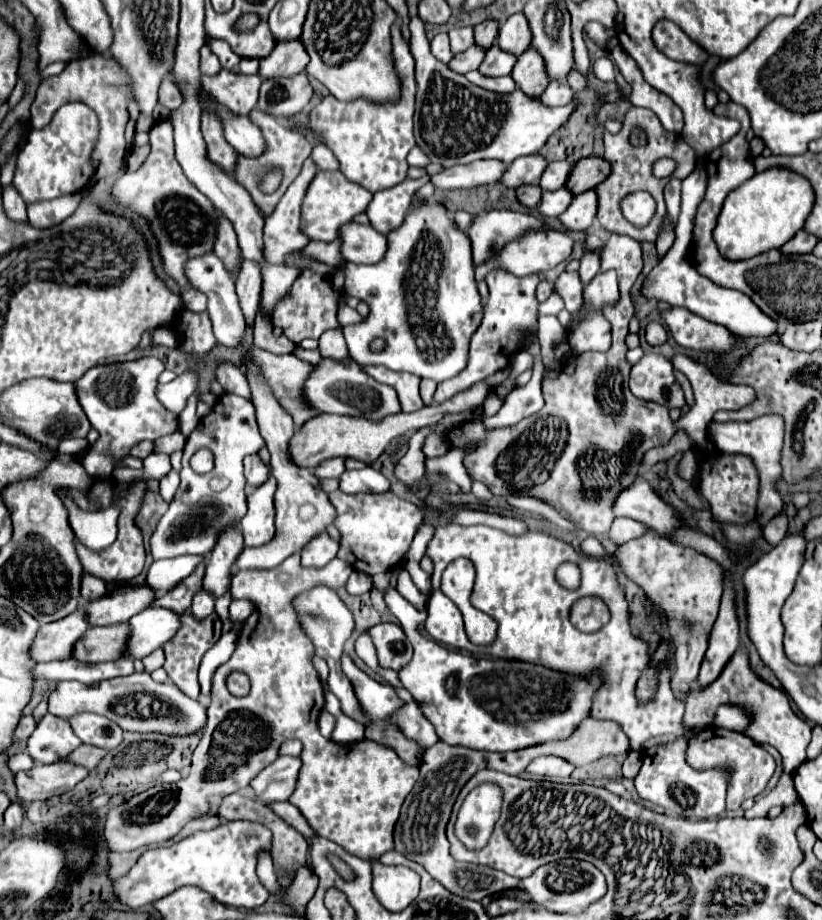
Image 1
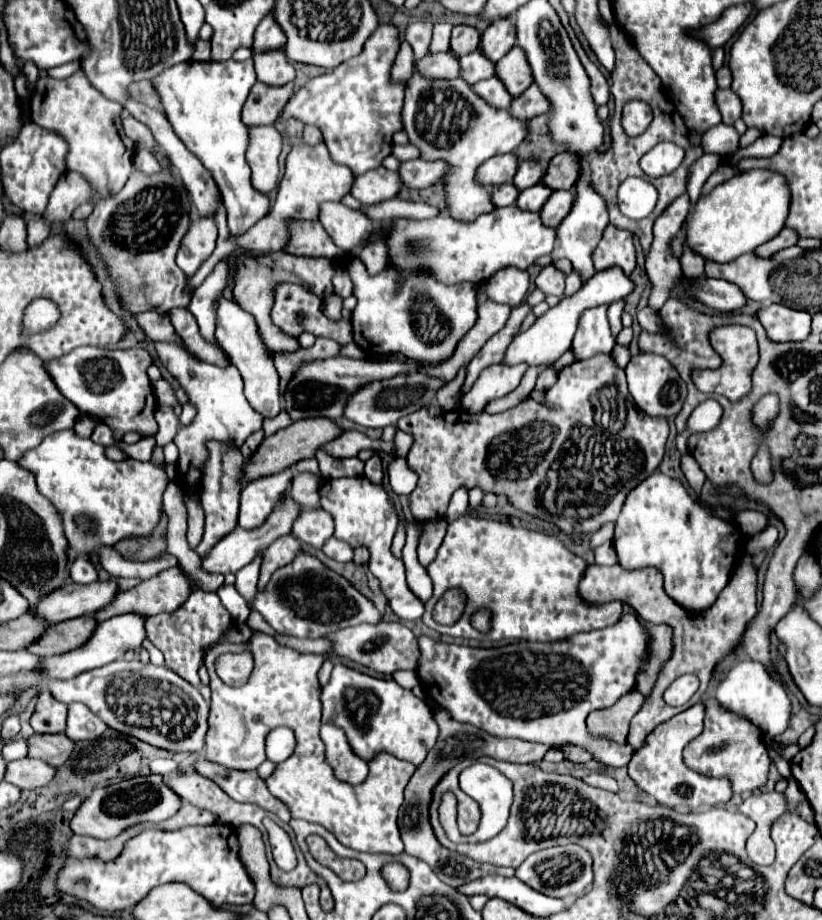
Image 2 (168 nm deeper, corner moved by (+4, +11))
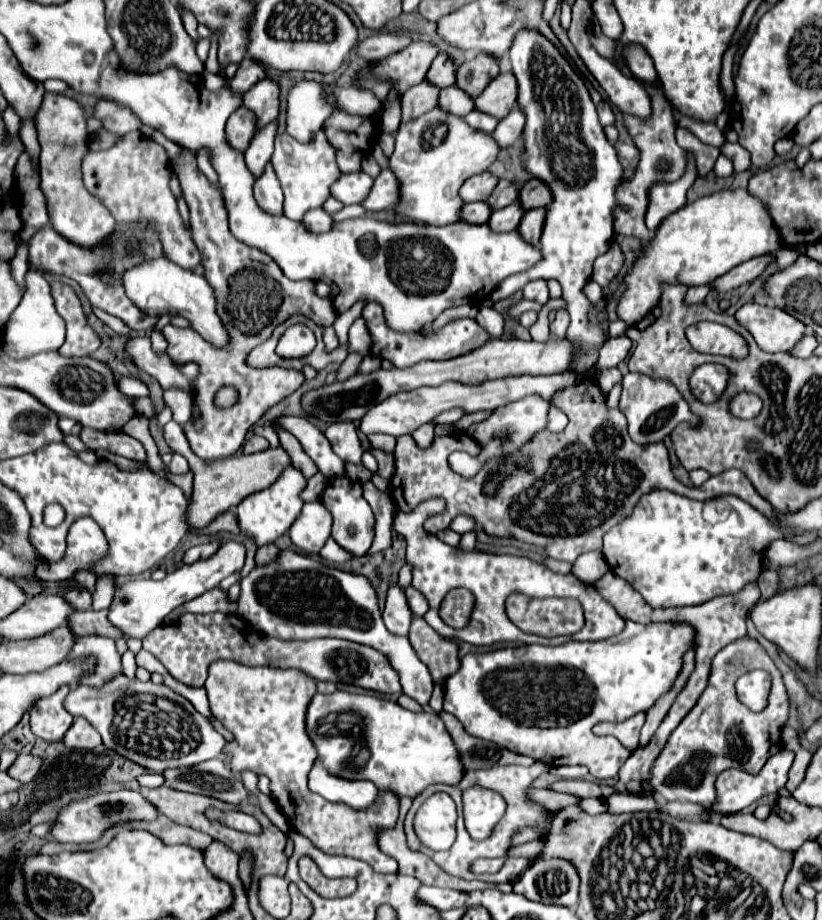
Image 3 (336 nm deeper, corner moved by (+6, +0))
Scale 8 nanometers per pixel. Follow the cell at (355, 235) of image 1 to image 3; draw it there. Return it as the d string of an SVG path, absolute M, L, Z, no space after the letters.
M311 209L311 211L307 211L307 217L303 217L303 223L313 233L327 233L327 231L331 231L331 227L333 227L335 221L323 209Z

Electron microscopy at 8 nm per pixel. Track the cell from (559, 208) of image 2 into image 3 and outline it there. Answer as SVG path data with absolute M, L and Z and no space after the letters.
M531 209L523 215L523 221L519 225L519 233L523 233L523 237L527 237L527 241L531 241L531 245L539 245L541 233L543 233L543 225L545 225L545 215L547 209Z

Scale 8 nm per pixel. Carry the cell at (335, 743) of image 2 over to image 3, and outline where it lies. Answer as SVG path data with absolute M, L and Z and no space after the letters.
M315 761L309 773L309 789L319 793L327 801L347 803L353 809L365 809L373 805L377 797L377 787L369 781L351 781L345 777L331 775L321 761Z

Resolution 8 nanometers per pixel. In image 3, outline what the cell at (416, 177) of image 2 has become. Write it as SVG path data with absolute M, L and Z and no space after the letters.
M383 169L381 175L375 179L375 185L371 193L367 195L367 201L363 201L363 207L369 211L383 211L389 207L395 207L399 201L399 179L393 175L391 169Z

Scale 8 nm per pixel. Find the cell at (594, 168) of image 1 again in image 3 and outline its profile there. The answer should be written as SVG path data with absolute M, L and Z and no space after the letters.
M533 177L531 181L525 183L525 187L519 193L519 201L521 205L529 211L529 209L537 209L537 207L547 207L553 203L553 195L551 189L537 177Z

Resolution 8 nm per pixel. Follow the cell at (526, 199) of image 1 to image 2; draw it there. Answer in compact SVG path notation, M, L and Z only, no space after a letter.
M501 184L501 186L493 186L493 188L491 188L491 198L493 198L493 204L495 204L497 208L515 204L517 196L519 196L519 192L517 192L517 188L511 186L511 184Z

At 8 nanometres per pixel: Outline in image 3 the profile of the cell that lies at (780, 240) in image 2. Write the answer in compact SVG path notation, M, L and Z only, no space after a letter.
M759 255L759 257L755 257L755 259L747 261L747 263L741 263L739 267L731 269L723 277L715 279L711 283L711 287L717 289L717 291L721 291L721 293L725 293L725 291L735 289L735 287L739 287L743 283L751 283L753 279L757 279L767 269L767 265L771 261L773 261L773 255Z

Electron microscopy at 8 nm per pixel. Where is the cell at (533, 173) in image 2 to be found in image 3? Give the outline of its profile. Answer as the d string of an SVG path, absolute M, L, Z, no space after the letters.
M499 181L499 185L495 187L495 191L493 191L493 195L487 199L487 203L493 205L495 211L497 211L497 209L505 209L507 205L519 201L519 191L521 191L519 185L511 183L511 181Z

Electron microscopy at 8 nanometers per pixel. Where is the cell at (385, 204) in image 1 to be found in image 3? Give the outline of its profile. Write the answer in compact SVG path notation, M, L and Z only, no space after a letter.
M359 171L359 173L341 175L341 179L331 187L331 195L343 205L355 205L367 199L371 187L373 187L373 179L367 173Z

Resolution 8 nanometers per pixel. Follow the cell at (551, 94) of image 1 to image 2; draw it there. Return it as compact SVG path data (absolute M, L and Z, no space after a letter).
M531 84L521 96L513 98L509 112L513 112L513 118L517 120L531 120L535 116L547 114L549 108L549 100L545 100L541 90L535 84Z

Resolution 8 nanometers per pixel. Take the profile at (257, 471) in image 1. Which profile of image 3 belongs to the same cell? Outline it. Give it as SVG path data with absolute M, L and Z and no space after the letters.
M251 437L251 439L243 445L243 453L245 453L245 455L249 455L249 453L263 451L263 449L267 449L267 447L269 447L267 439L263 439L263 437Z

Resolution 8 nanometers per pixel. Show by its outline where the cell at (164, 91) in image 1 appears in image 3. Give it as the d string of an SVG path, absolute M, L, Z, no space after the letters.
M101 99L95 105L95 117L99 117L103 121L103 127L113 133L129 133L143 127L141 119L129 107L109 99Z

